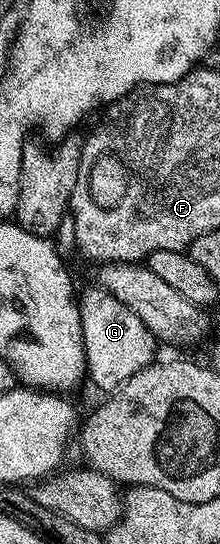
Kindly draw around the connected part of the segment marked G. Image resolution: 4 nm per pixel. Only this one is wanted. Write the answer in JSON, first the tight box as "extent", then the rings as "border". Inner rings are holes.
{"extent":[78,288,152,391],"border":[[[93,288],[86,294],[81,294],[78,302],[88,377],[89,380],[90,377],[94,380],[94,385],[98,389],[117,391],[129,377],[151,364],[148,340],[151,340],[152,334],[133,311],[124,303],[120,303],[120,299],[116,299],[101,288]]]}

